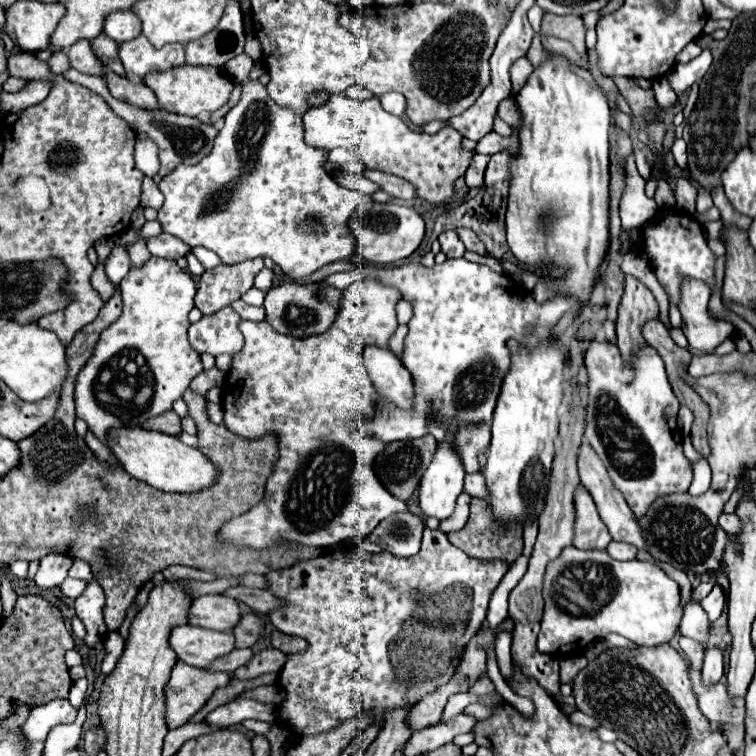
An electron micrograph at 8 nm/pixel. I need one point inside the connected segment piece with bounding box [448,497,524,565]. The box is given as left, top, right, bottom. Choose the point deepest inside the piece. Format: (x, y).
(481, 538)

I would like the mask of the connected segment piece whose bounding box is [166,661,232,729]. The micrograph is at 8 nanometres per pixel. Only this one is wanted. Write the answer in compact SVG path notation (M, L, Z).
M178 661L172 669L172 677L166 685L166 723L170 729L184 725L194 713L198 713L212 691L228 685L230 673L212 673L208 669L196 669Z

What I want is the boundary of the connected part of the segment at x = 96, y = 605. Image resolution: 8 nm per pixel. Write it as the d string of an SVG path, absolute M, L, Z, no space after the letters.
M92 579L88 583L86 591L74 603L78 619L86 625L86 639L84 639L84 643L88 647L94 647L107 634L107 627L103 617L104 605L105 595L102 593L100 583L96 579Z

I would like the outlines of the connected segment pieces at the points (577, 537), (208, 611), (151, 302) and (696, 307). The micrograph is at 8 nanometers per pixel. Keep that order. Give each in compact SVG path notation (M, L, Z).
M578 489L574 495L576 505L576 527L574 527L574 547L590 551L604 551L612 541L608 527L600 521L598 509L586 489Z
M202 595L192 601L190 625L212 631L230 631L240 623L240 607L224 595Z
M152 255L142 267L130 267L128 275L120 283L124 309L118 321L114 321L104 333L100 335L98 343L94 345L92 357L84 365L84 369L76 377L76 415L88 423L88 429L106 443L106 435L110 429L118 427L140 427L146 419L160 415L172 409L176 399L188 389L188 383L204 369L200 355L188 343L188 313L194 307L194 293L196 285L192 277L178 267L176 261L168 261L162 257Z
M684 281L682 285L682 299L680 299L680 313L684 321L684 335L690 347L712 353L726 337L734 333L734 325L726 321L718 321L708 313L708 299L710 289L704 281Z

